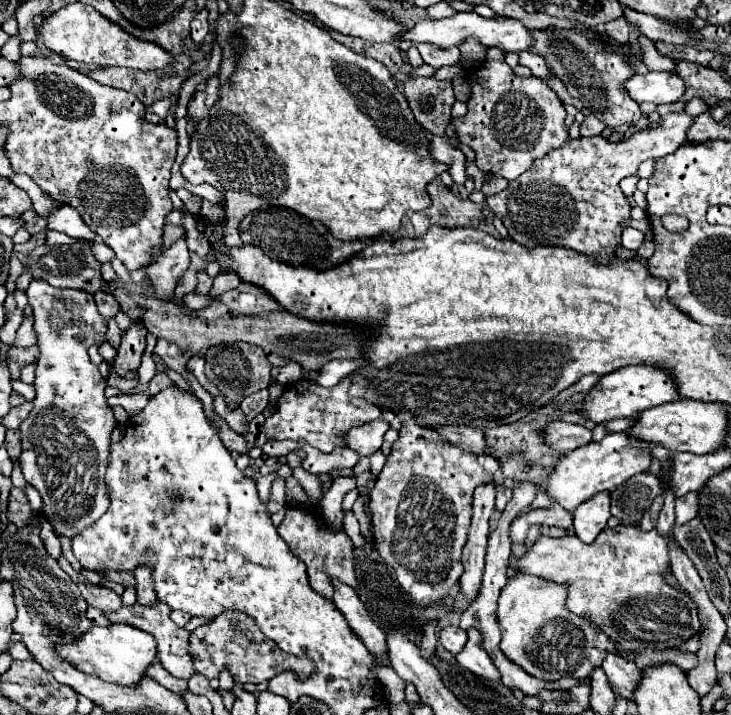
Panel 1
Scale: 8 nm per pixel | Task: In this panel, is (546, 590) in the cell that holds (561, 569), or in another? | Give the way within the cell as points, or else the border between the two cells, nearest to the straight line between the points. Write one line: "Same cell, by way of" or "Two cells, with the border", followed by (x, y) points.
Two cells, with the border (517, 574), (536, 575), (537, 577), (553, 581), (553, 583), (566, 585), (567, 600), (565, 601), (565, 607), (576, 616), (584, 617), (591, 622)

